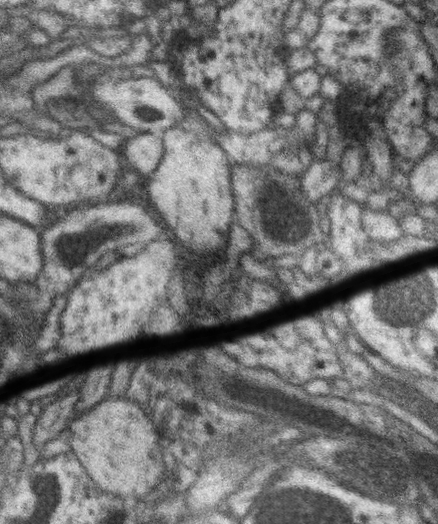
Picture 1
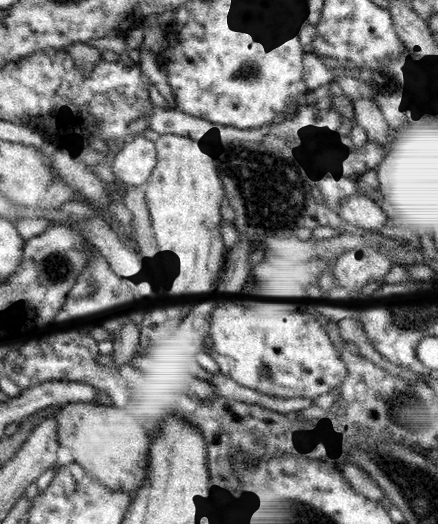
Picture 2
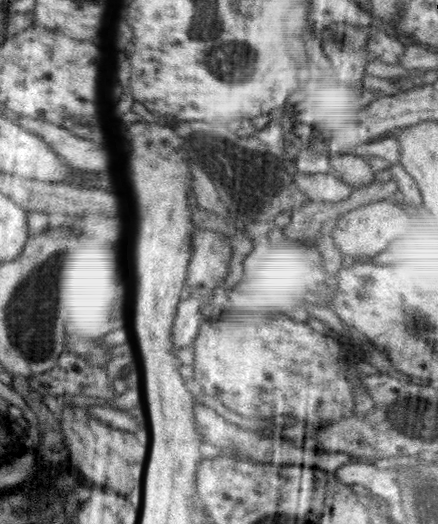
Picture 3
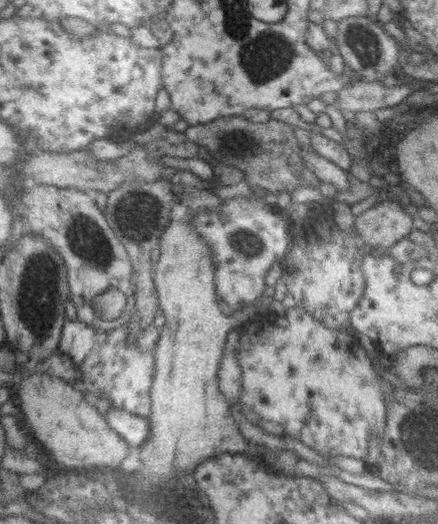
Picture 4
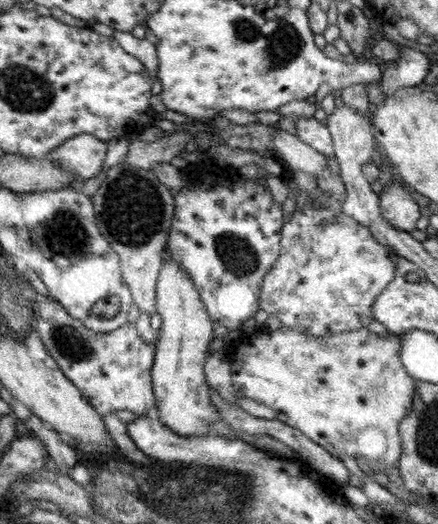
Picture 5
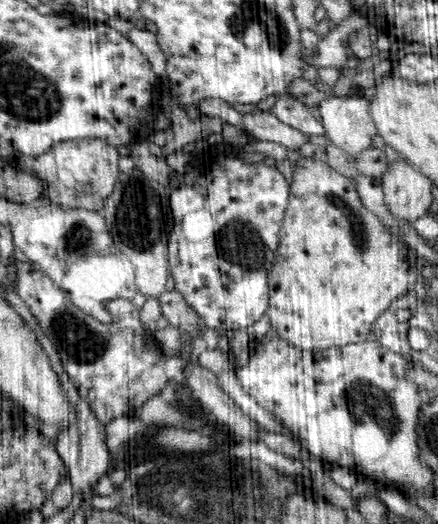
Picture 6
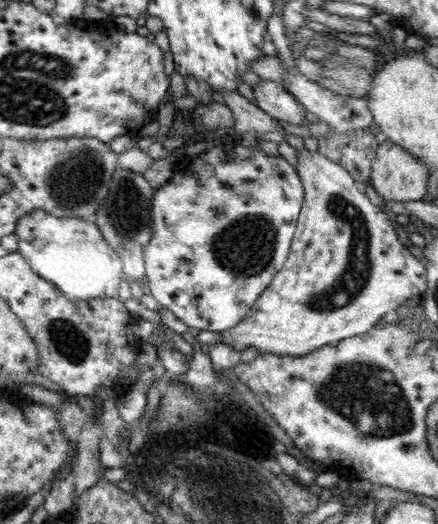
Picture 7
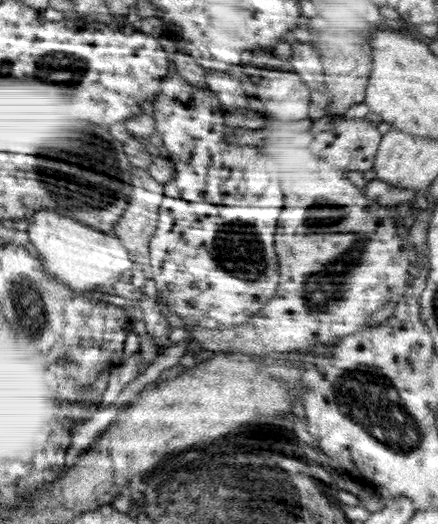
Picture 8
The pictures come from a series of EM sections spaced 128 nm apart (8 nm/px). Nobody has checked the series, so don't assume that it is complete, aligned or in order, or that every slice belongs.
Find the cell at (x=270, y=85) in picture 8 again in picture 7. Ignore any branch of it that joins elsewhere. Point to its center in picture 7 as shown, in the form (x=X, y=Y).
(x=273, y=100)

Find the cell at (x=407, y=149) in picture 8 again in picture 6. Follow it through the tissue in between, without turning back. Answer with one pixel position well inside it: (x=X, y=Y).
(x=408, y=195)

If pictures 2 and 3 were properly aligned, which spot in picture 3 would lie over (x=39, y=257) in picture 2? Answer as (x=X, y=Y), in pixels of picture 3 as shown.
(x=58, y=243)

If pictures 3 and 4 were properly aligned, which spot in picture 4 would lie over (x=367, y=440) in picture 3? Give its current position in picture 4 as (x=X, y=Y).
(x=371, y=460)

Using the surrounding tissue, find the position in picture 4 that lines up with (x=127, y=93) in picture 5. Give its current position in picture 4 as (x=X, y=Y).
(x=136, y=89)

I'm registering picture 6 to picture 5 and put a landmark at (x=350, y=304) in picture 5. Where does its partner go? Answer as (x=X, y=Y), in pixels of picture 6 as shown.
(x=343, y=312)

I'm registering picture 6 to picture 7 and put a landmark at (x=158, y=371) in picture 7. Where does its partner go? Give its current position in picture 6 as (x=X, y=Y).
(x=171, y=374)

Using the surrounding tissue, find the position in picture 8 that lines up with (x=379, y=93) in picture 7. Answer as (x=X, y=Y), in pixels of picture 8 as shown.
(x=380, y=91)

